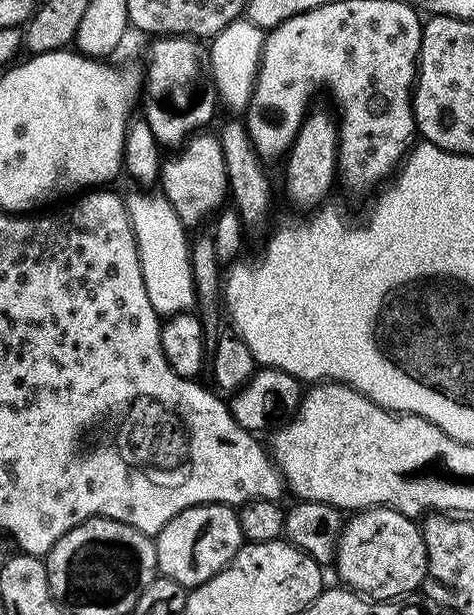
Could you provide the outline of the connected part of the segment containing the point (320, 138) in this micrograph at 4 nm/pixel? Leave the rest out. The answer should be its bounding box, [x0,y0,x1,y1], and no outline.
[285,109,338,211]

